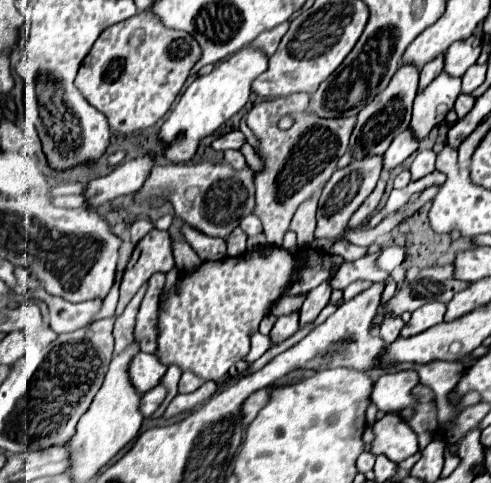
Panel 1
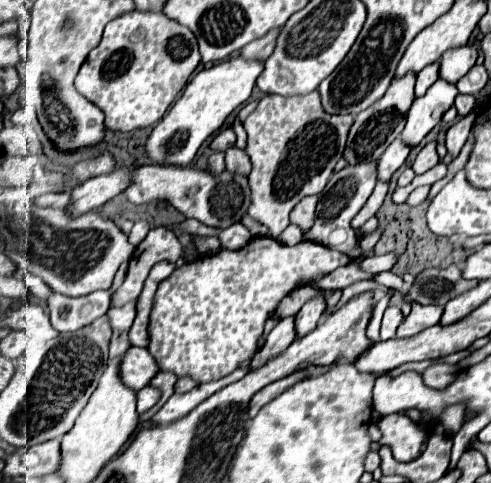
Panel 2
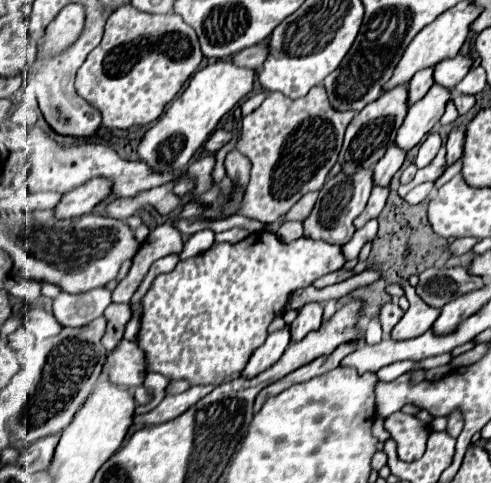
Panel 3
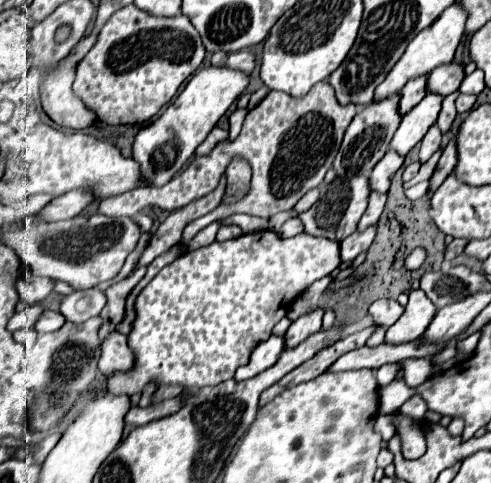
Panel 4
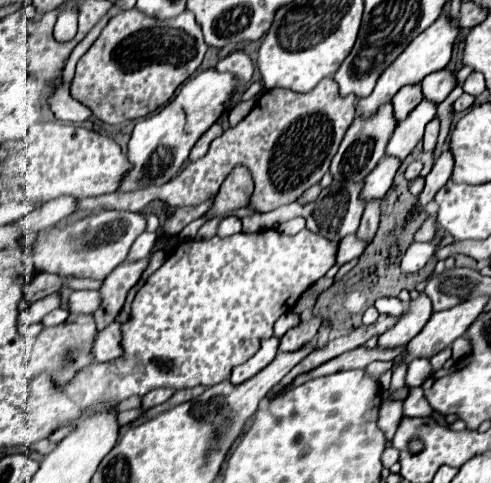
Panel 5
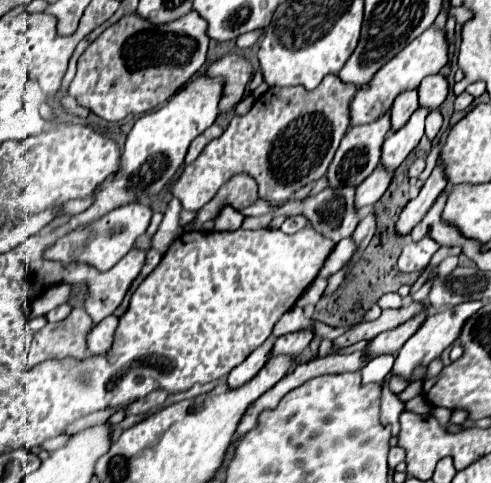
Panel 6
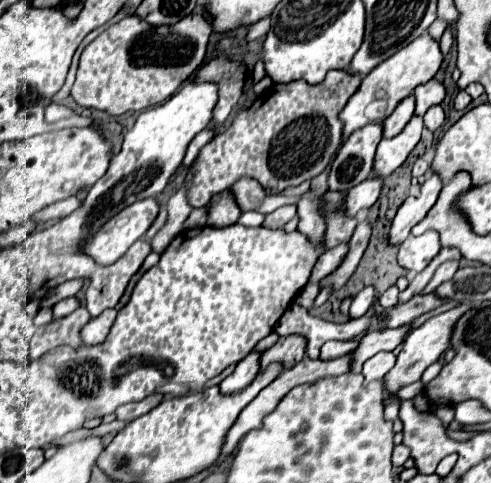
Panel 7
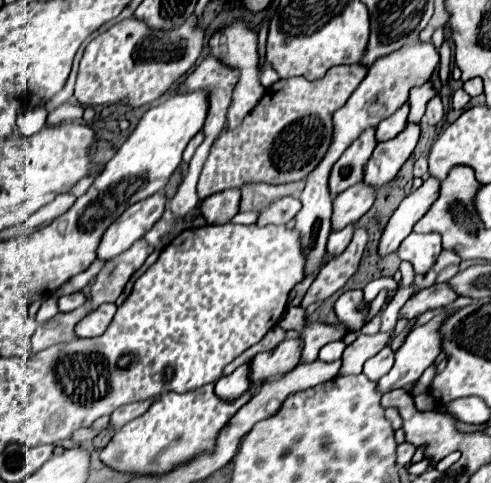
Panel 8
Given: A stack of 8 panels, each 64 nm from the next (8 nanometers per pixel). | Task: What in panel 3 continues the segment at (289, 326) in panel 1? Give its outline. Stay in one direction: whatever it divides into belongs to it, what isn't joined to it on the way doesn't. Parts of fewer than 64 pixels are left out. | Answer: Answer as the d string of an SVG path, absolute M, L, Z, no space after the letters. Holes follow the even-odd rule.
M288 326L284 330L278 330L278 332L268 334L266 342L252 352L248 366L242 370L242 376L244 378L254 378L260 372L264 372L266 368L270 368L272 364L276 364L278 358L284 354L284 350L286 350L288 344L290 344Z

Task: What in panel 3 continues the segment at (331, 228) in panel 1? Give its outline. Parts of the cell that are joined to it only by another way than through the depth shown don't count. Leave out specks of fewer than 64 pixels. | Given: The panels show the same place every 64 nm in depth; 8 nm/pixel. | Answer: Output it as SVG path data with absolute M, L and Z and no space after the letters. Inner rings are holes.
M360 170L354 176L346 176L344 172L340 172L338 176L328 180L320 190L320 196L312 214L304 220L304 236L314 240L326 240L338 246L346 244L356 230L352 224L354 218L360 216L362 210L366 208L370 190L372 190L372 170Z

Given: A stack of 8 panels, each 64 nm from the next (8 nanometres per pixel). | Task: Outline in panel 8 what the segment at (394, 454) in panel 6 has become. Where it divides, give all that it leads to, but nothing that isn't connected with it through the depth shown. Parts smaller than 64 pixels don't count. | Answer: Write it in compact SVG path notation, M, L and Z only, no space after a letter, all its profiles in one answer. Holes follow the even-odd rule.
M402 442L400 446L398 446L398 458L396 458L396 462L400 464L400 466L408 466L410 464L410 460L412 460L412 456L414 456L414 452L416 452L416 446L412 446L410 442Z

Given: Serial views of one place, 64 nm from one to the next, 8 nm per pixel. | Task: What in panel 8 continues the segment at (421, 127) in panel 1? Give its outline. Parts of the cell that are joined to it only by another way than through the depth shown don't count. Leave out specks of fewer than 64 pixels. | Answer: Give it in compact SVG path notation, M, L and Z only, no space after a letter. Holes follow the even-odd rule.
M408 124L404 128L404 132L400 132L400 136L388 140L388 142L376 144L370 160L364 166L362 182L366 186L378 190L384 184L388 184L390 180L394 180L392 176L398 174L402 164L410 158L412 150L416 148L418 136L420 136L420 126Z

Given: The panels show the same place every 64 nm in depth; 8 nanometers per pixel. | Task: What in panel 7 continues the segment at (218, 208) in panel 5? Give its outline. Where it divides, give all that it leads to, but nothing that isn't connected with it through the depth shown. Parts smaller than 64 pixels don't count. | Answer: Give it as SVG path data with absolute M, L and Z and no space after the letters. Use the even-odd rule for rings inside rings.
M244 178L244 180L240 180L240 182L236 182L236 186L232 186L232 190L234 190L234 196L236 196L236 202L238 202L238 206L246 212L246 210L256 210L260 204L262 204L262 200L266 198L266 196L270 196L270 192L268 190L264 190L256 180L252 180L252 178ZM194 208L192 214L184 222L184 230L188 230L188 228L200 228L204 224L206 224L206 210L204 208Z

